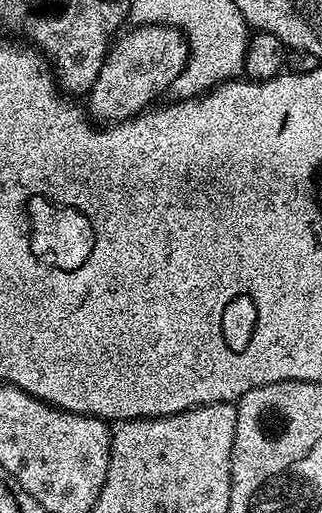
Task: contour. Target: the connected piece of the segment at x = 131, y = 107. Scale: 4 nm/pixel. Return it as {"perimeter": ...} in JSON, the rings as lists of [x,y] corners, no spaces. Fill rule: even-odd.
{"perimeter":[[[141,24],[132,29],[132,32],[124,31],[107,49],[101,74],[97,74],[97,82],[93,82],[86,97],[85,108],[92,121],[110,126],[148,111],[158,101],[155,99],[174,85],[177,74],[187,65],[187,40],[181,28]]]}

